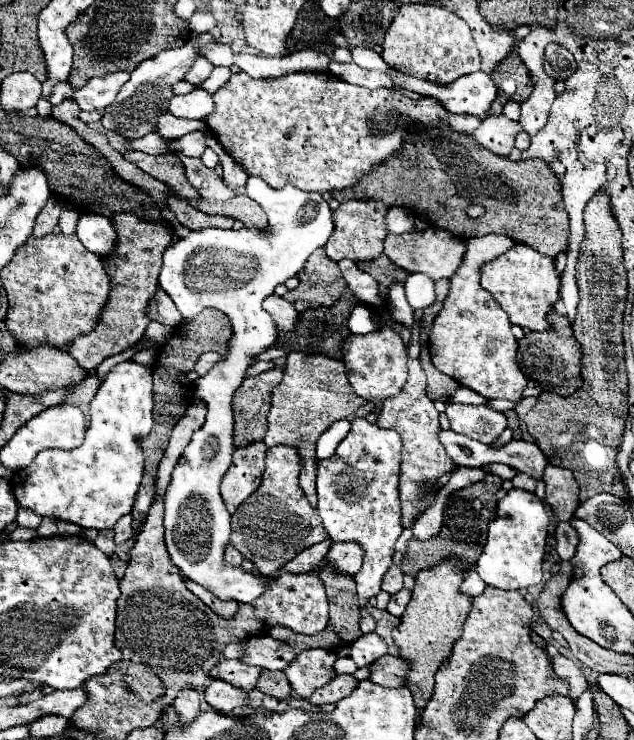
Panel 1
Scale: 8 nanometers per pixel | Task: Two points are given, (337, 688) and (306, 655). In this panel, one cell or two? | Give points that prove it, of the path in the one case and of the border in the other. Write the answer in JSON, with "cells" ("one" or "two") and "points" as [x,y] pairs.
{"cells":"two","points":[[309,699],[311,694],[315,693],[315,690],[326,686],[338,675]]}

